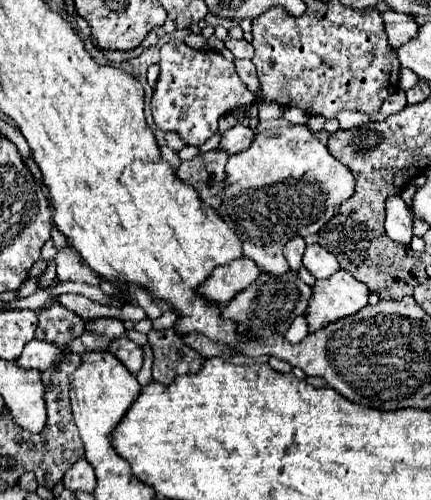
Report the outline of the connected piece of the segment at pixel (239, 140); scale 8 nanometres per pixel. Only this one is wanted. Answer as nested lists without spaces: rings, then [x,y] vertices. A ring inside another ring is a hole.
[[[238,123],[236,127],[222,133],[218,149],[224,149],[228,155],[240,153],[242,149],[248,149],[248,145],[252,143],[252,137],[254,137],[254,131],[250,127],[244,127]]]

